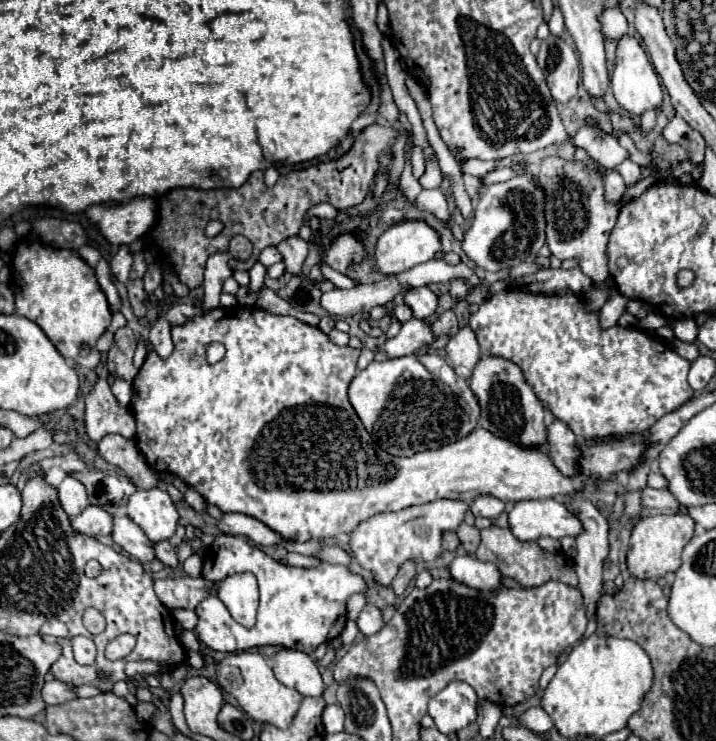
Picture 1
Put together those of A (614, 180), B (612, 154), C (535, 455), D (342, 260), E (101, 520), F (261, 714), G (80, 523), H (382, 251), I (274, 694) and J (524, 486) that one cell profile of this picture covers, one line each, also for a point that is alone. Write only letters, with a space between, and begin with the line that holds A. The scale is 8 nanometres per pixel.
A
B
C J
D
E G
F I
H

